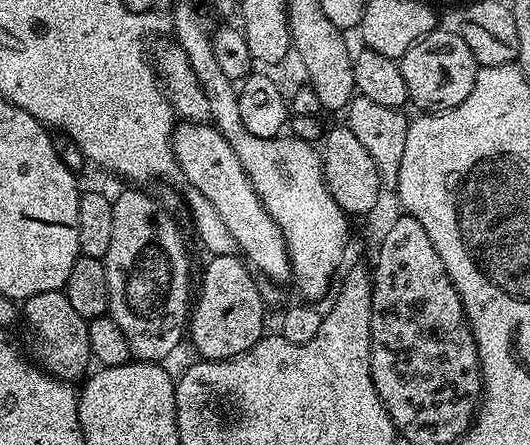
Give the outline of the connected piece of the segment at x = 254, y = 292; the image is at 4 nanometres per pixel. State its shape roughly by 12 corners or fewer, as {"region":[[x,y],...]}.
{"region":[[211,256],[188,313],[201,360],[264,335],[259,282],[241,256]]}

